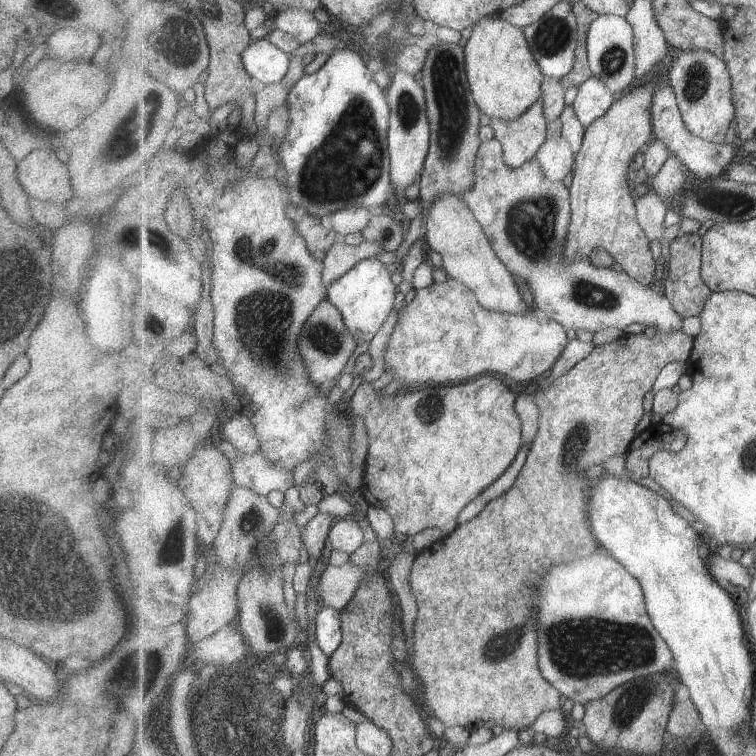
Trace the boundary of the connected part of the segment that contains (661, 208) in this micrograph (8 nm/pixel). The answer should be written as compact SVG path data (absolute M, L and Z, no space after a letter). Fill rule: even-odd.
M651 189L636 198L637 216L649 240L671 243L681 235L681 226L665 226L666 214L671 204Z

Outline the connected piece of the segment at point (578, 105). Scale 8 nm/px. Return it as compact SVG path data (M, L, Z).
M591 75L579 88L576 99L572 102L575 114L583 126L588 129L593 121L607 114L607 110L617 102L619 94L607 90L607 86L595 76Z

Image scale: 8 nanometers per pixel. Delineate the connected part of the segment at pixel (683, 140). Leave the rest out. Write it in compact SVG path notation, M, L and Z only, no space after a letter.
M663 78L659 80L657 86L657 96L653 100L653 133L656 138L663 140L665 144L669 144L667 148L673 152L687 167L692 171L695 178L701 180L715 180L719 176L724 176L725 170L733 164L733 156L735 156L735 147L737 140L729 141L725 144L709 142L708 140L697 138L687 130L684 123L678 100L670 80Z

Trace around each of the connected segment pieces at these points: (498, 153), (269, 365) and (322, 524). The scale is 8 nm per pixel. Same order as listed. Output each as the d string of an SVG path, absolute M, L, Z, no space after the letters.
M497 138L485 140L477 153L476 185L461 196L475 212L505 266L514 276L525 280L543 316L575 331L597 332L608 326L625 330L633 323L642 324L645 329L657 328L661 334L682 330L683 316L665 293L661 295L637 282L625 270L599 268L590 257L575 260L573 264L567 262L565 242L572 221L570 188L562 181L549 179L535 158L513 168L505 162L501 141Z
M245 176L245 178L239 178L239 186L235 186L235 190L231 190L227 194L227 200L229 200L229 208L225 216L219 218L219 224L213 226L210 237L206 237L205 254L203 256L208 261L211 268L210 280L212 283L211 288L211 301L214 311L214 324L212 346L219 356L220 369L225 376L233 383L238 391L243 390L245 399L249 400L248 415L253 421L253 426L259 436L259 442L261 442L261 448L259 452L263 452L273 464L277 464L277 468L285 468L285 470L295 470L297 464L315 459L316 466L321 464L320 458L324 449L327 449L329 454L335 458L335 470L339 474L339 486L347 484L344 480L346 476L351 472L351 460L352 455L349 450L349 444L351 444L351 427L352 417L346 416L341 410L341 406L332 403L329 404L327 397L323 393L320 393L319 384L313 384L311 378L309 378L309 370L305 366L305 360L301 358L300 352L300 340L301 334L304 333L305 322L309 322L309 317L313 316L313 310L317 310L317 306L325 300L329 301L329 286L325 286L324 274L325 274L325 262L319 258L313 258L313 252L309 250L309 242L305 242L305 238L297 232L297 219L290 219L286 216L287 207L293 205L291 202L291 194L289 194L289 184L285 181L285 178L281 176L274 176L271 180L261 180L261 178L255 178L255 176Z
M318 512L302 528L304 547L309 554L310 561L316 560L325 548L325 540L329 536L337 518L327 512Z

